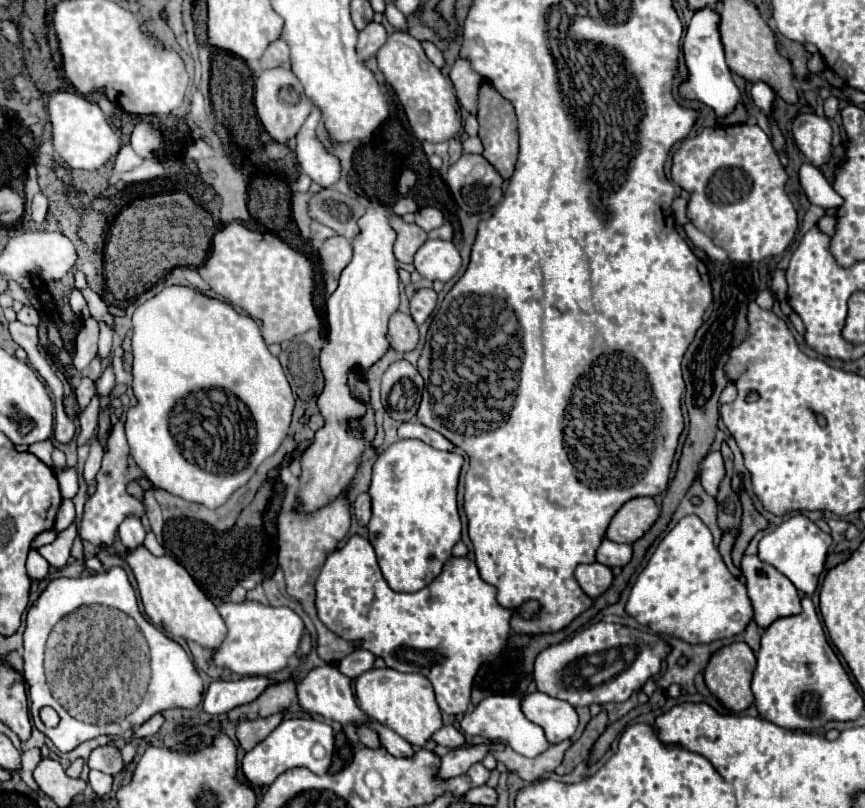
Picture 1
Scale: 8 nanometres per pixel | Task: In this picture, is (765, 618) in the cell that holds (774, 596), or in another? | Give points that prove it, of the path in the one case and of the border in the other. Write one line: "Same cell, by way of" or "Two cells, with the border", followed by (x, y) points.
Same cell, by way of (768, 607)

